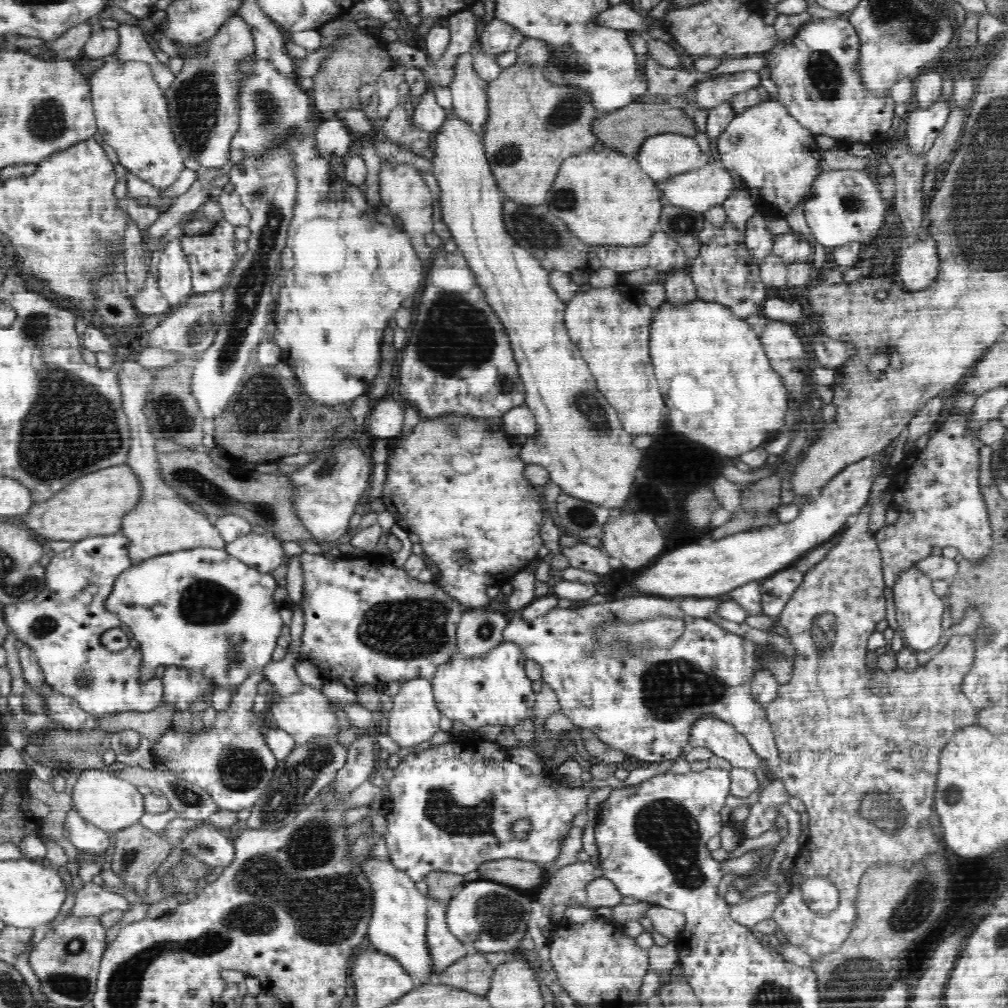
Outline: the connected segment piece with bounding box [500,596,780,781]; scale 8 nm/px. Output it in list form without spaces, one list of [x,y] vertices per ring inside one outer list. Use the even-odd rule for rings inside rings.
[[[632,596],[632,598],[624,598],[624,600],[616,600],[616,602],[606,602],[604,604],[590,604],[582,607],[575,608],[554,608],[544,614],[534,618],[534,620],[526,621],[524,619],[512,619],[504,629],[502,642],[514,642],[518,645],[518,649],[522,649],[524,657],[530,660],[534,660],[540,663],[543,672],[543,682],[550,685],[550,688],[557,694],[560,706],[562,707],[561,712],[568,716],[574,725],[589,729],[592,731],[602,742],[607,745],[614,745],[614,748],[620,749],[628,757],[634,758],[635,760],[642,760],[646,763],[654,762],[672,762],[682,756],[682,750],[686,750],[686,746],[689,746],[688,740],[691,739],[691,730],[695,726],[695,722],[702,719],[704,715],[715,716],[717,719],[723,720],[725,723],[730,723],[740,734],[744,735],[748,742],[751,744],[752,750],[755,753],[759,753],[761,757],[764,757],[764,763],[768,767],[768,777],[773,781],[776,777],[779,777],[779,764],[780,757],[777,751],[775,738],[772,732],[771,722],[767,719],[767,709],[755,699],[751,691],[751,680],[754,676],[756,669],[758,668],[758,657],[759,657],[759,646],[751,640],[746,640],[742,636],[738,636],[732,632],[724,630],[721,626],[714,624],[704,618],[692,618],[687,616],[680,606],[672,600],[672,598],[664,598],[664,596]],[[666,617],[680,619],[685,623],[685,629],[682,636],[672,645],[672,648],[664,649],[662,647],[636,647],[630,649],[630,647],[624,647],[623,649],[608,649],[604,647],[598,637],[596,637],[596,629],[594,626],[606,626],[606,624],[618,624],[618,623],[636,623],[652,618]]]

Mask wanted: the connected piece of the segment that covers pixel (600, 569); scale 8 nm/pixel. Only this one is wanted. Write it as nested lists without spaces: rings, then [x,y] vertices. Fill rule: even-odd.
[[[582,543],[573,547],[564,547],[561,552],[562,555],[568,557],[570,566],[574,568],[580,568],[586,572],[594,572],[599,575],[608,574],[612,570],[608,565],[610,556],[602,548]]]

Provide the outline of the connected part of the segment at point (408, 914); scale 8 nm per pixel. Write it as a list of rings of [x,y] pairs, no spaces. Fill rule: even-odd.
[[[367,855],[363,869],[372,885],[374,907],[368,924],[369,948],[383,952],[396,959],[409,975],[418,976],[422,984],[435,983],[435,965],[432,964],[431,950],[427,944],[427,912],[429,897],[422,895],[414,881],[394,867],[390,861],[378,860]]]

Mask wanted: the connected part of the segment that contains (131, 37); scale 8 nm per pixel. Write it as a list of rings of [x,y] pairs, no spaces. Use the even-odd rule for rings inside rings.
[[[123,20],[117,28],[120,35],[118,50],[115,54],[123,61],[146,62],[154,68],[154,78],[160,88],[164,88],[164,63],[156,59],[150,45],[144,39],[143,30],[138,25],[128,25]]]

